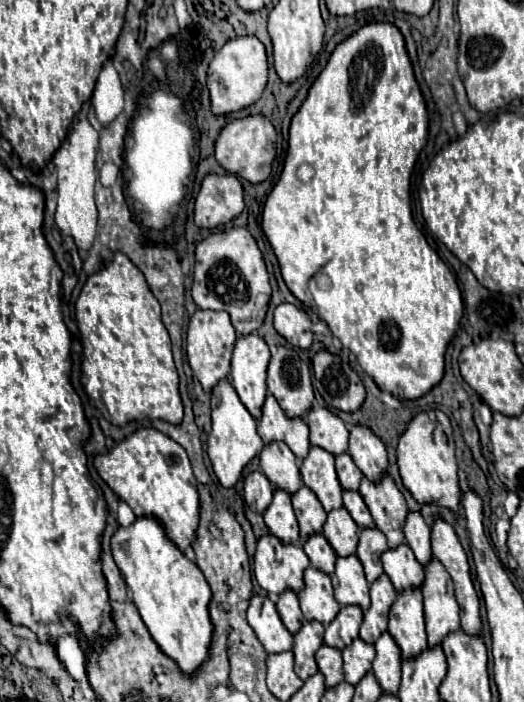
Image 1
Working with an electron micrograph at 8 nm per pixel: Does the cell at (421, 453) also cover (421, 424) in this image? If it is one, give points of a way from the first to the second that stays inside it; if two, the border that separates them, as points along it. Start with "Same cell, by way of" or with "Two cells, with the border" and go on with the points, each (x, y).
Same cell, by way of (418, 439)

